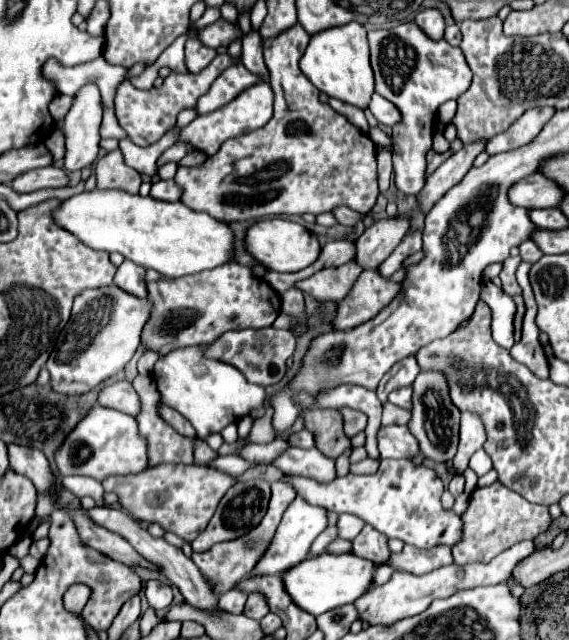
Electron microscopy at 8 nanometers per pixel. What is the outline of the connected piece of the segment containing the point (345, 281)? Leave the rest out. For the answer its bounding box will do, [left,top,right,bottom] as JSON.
[299,262,361,302]

